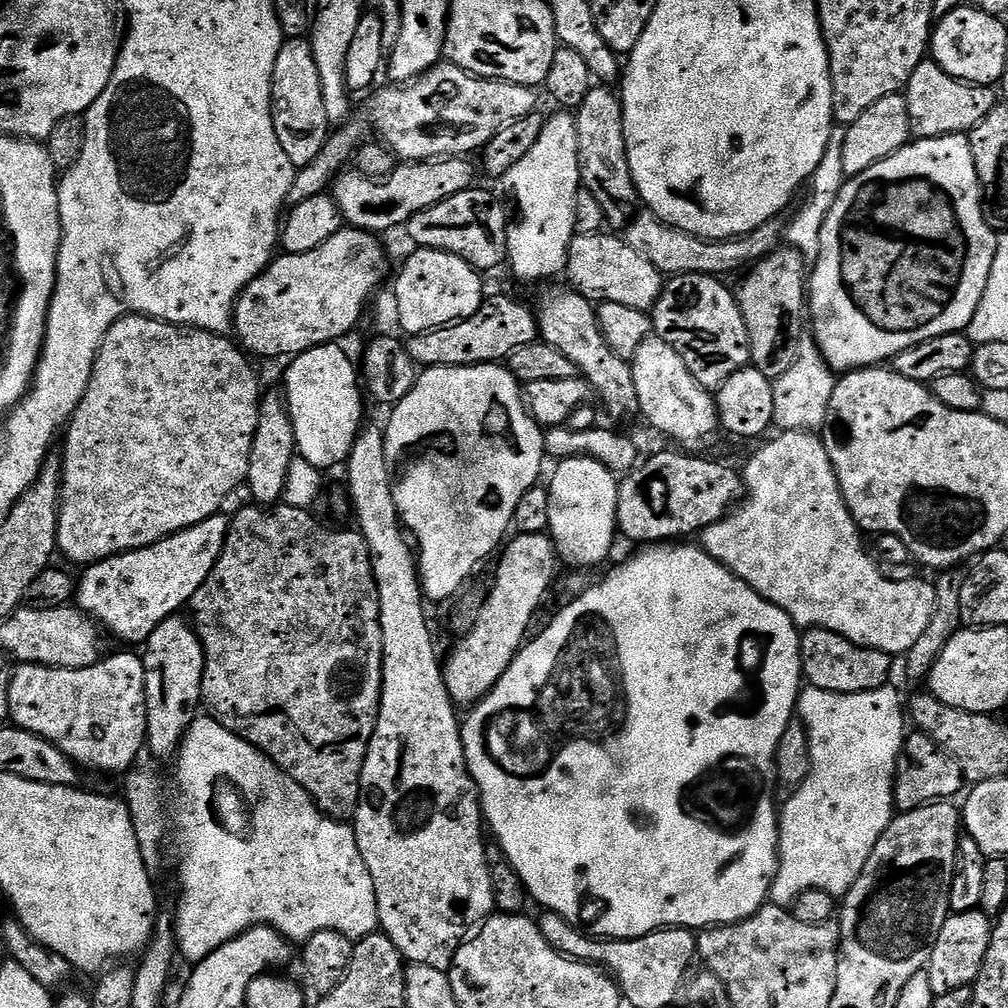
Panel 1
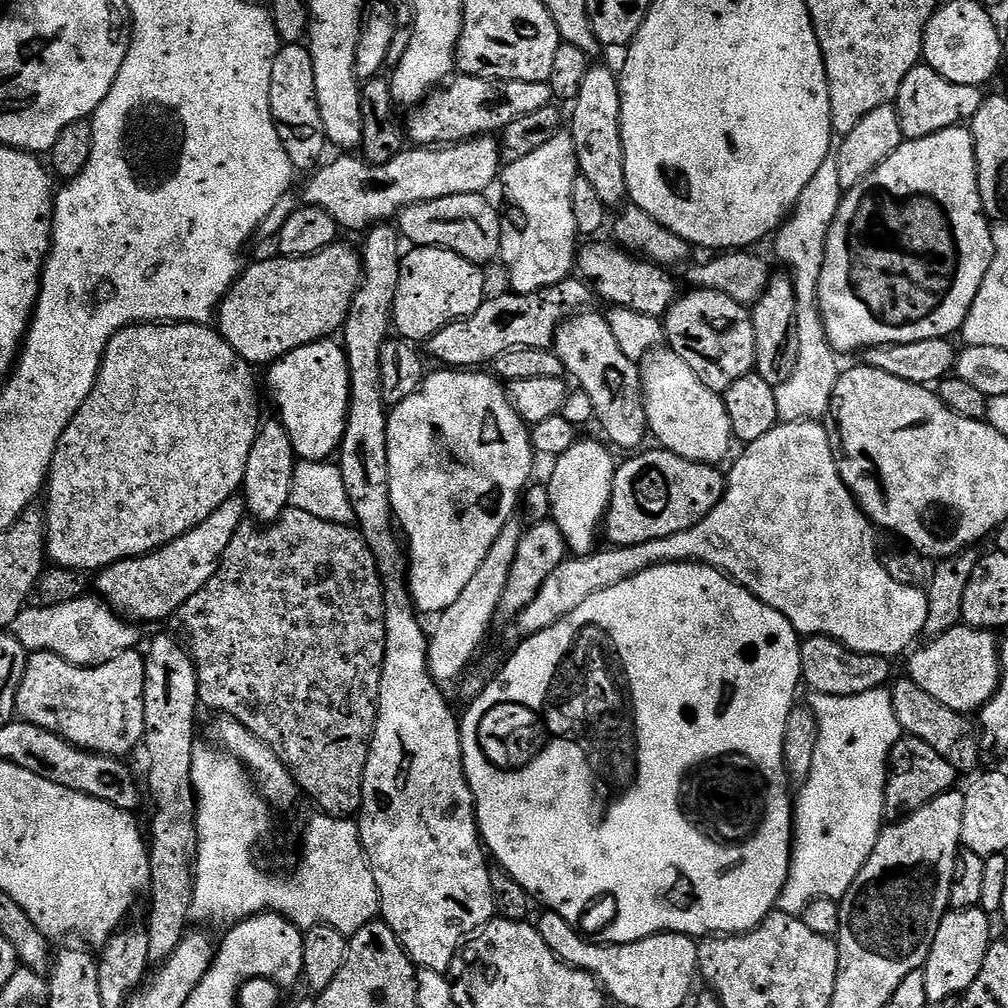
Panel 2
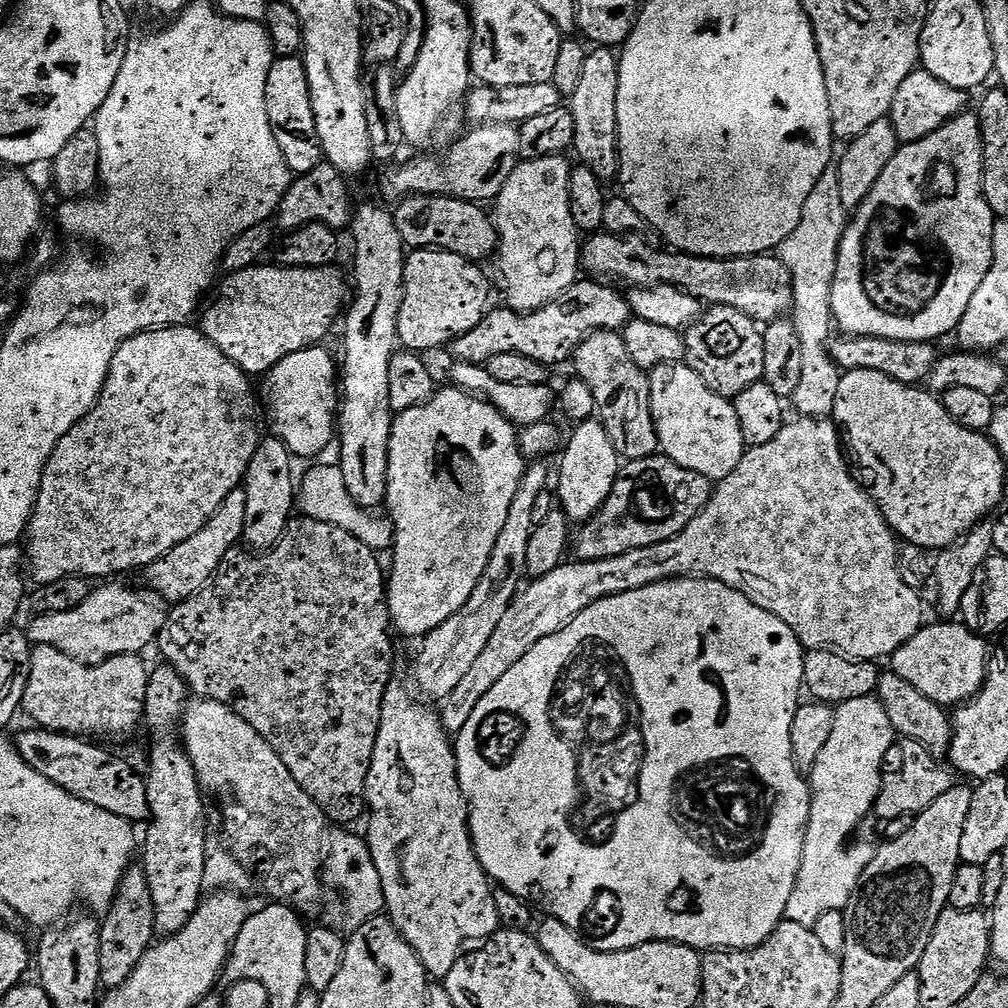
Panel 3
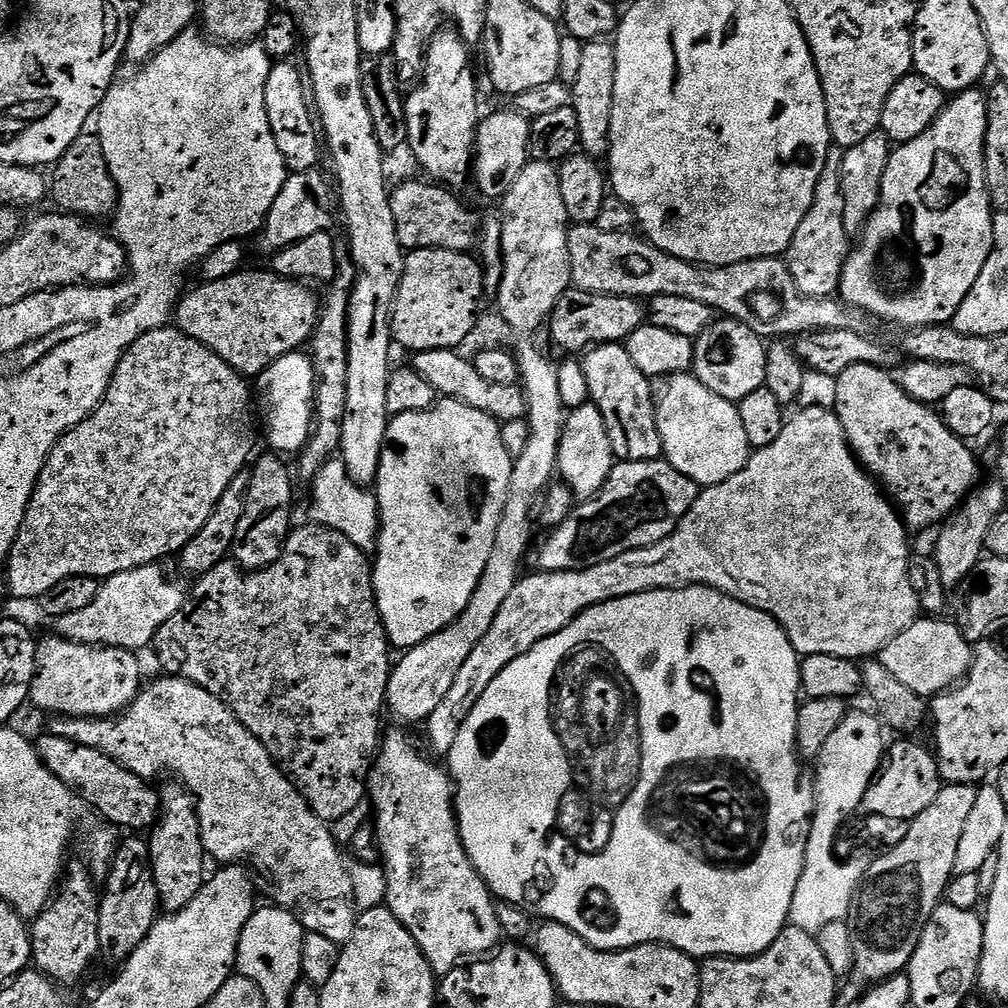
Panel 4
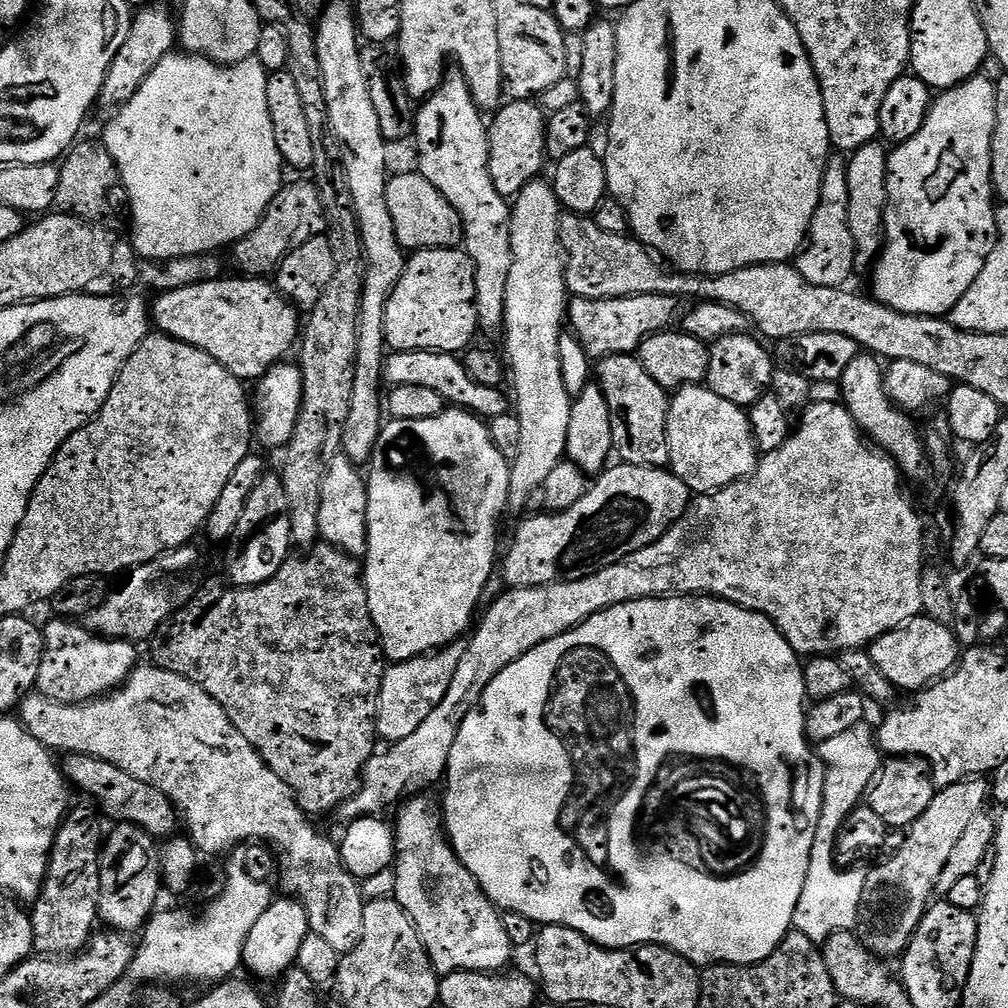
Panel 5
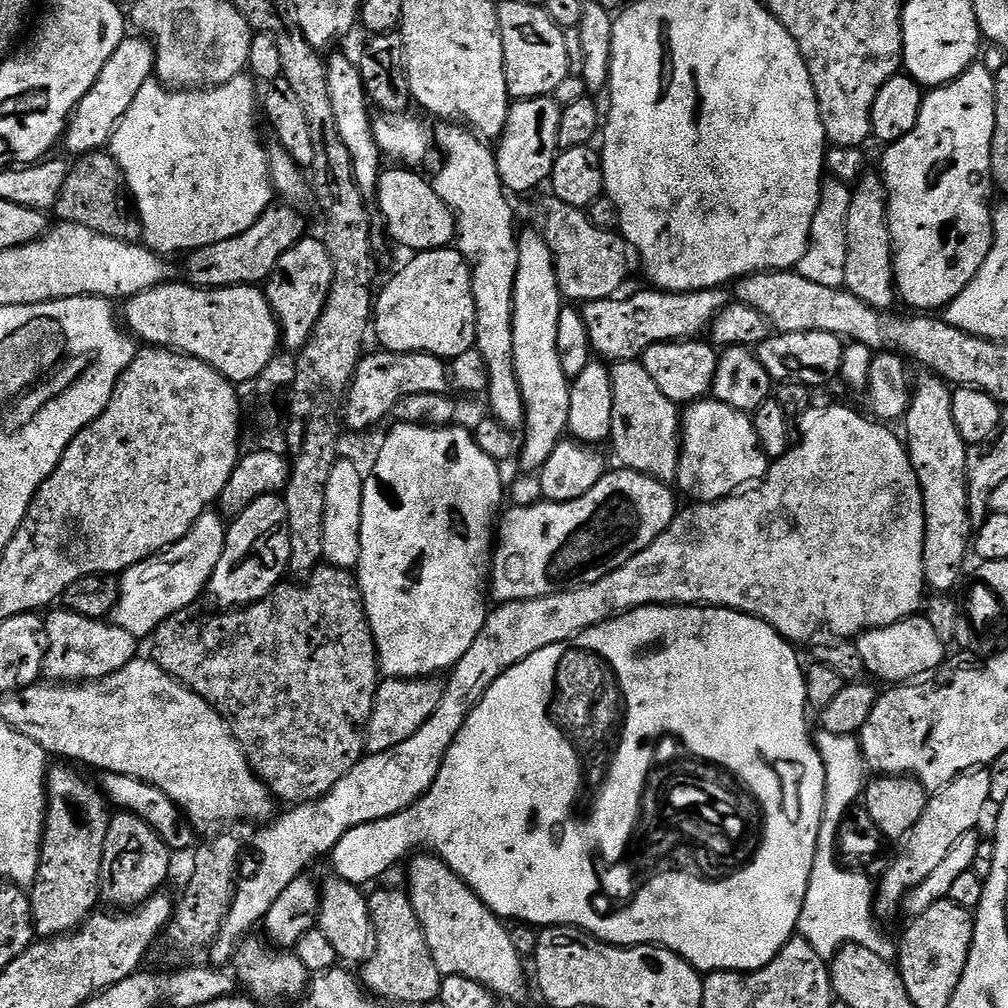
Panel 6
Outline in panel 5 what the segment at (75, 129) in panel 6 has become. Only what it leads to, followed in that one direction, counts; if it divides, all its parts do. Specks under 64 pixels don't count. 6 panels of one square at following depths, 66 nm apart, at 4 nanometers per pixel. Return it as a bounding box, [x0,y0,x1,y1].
[99,7,177,110]

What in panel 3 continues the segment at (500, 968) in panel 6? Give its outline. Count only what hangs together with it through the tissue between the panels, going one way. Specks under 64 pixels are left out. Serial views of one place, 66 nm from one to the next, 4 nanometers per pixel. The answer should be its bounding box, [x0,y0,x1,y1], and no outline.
[364,682,500,978]

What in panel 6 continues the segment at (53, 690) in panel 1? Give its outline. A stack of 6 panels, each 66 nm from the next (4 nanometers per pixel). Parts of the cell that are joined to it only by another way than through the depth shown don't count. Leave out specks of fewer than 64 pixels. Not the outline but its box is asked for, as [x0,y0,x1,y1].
[43,606,137,684]

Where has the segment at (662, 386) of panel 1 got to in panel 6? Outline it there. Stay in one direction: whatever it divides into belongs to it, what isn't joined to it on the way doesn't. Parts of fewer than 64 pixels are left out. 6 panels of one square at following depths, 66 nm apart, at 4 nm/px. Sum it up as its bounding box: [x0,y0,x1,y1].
[675,398,768,504]

